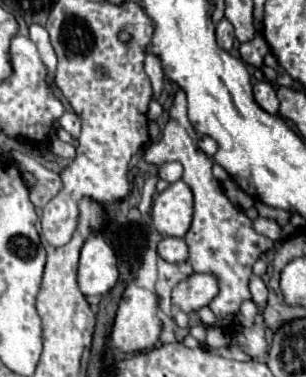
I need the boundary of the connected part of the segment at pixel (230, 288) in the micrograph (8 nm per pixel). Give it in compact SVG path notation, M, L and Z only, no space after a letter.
M179 91L175 95L173 107L169 111L169 123L163 129L163 135L157 143L151 143L151 147L145 151L147 163L165 163L165 161L179 161L183 165L183 181L193 191L195 199L195 213L191 229L185 235L185 243L189 247L189 265L195 273L213 273L219 279L219 293L209 303L209 309L217 317L225 317L239 311L239 305L245 299L251 299L249 293L249 277L253 263L273 247L273 241L265 235L259 235L253 231L249 217L233 207L229 199L223 195L221 185L211 175L211 163L213 159L207 157L199 145L197 145L197 133L191 127L187 119L187 105L185 105L185 93Z

